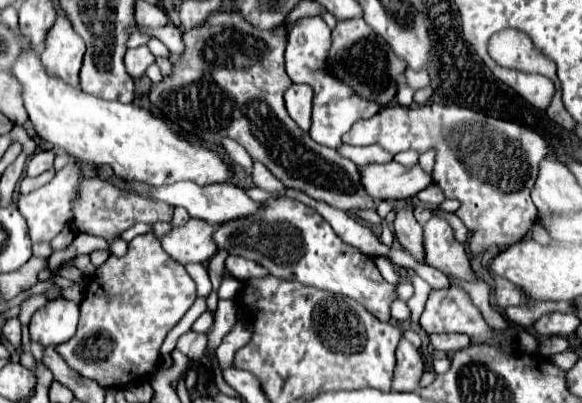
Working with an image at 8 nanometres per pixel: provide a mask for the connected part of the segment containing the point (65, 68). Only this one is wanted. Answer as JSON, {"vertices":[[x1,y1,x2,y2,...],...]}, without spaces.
{"vertices":[[58,16,52,30,46,32,44,50,40,54,42,64,52,74,58,74,66,84,78,88,80,86,80,66,84,56,84,42,72,30,70,20,66,16]]}

